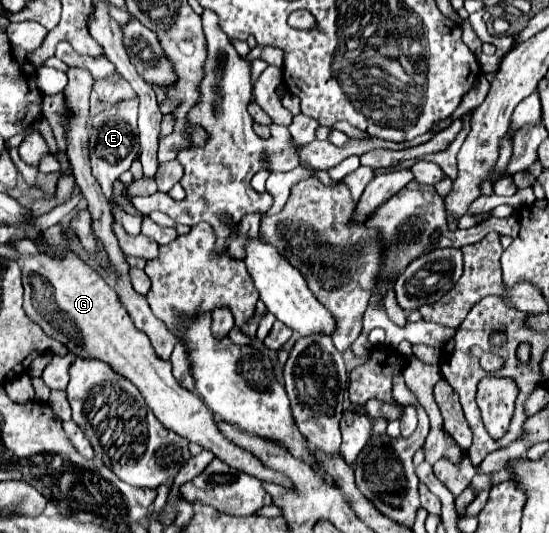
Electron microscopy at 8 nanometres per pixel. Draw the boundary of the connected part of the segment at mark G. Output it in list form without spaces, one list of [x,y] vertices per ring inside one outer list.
[[[61,251],[61,259],[51,259],[49,255],[37,255],[37,263],[23,263],[23,287],[25,287],[25,301],[23,301],[23,309],[25,313],[55,341],[59,341],[61,345],[65,345],[69,349],[69,353],[73,353],[75,357],[97,357],[99,361],[105,361],[115,373],[119,373],[121,377],[129,379],[143,395],[145,403],[151,407],[151,411],[155,413],[155,417],[171,431],[179,433],[181,437],[185,437],[191,443],[201,445],[203,449],[211,451],[219,461],[231,465],[237,471],[243,471],[247,475],[253,475],[261,481],[269,481],[269,483],[277,483],[285,489],[291,489],[293,483],[289,481],[289,477],[285,477],[283,473],[277,473],[273,469],[267,469],[251,451],[237,447],[233,441],[229,441],[215,425],[213,413],[209,413],[207,405],[191,391],[183,389],[175,377],[171,375],[171,363],[159,359],[153,353],[153,347],[149,343],[149,339],[145,337],[145,333],[141,333],[139,329],[135,329],[127,309],[121,305],[115,289],[105,283],[97,271],[93,271],[85,261],[81,261],[77,255],[73,255],[71,251]]]

